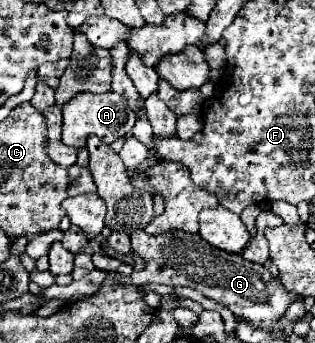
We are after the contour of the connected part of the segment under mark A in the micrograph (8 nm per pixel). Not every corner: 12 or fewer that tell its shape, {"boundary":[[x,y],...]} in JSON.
{"boundary":[[82,92],[62,106],[62,142],[86,148],[126,138],[134,112],[122,94]]}

